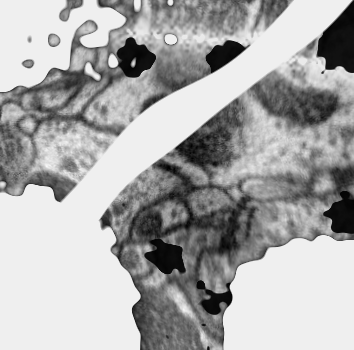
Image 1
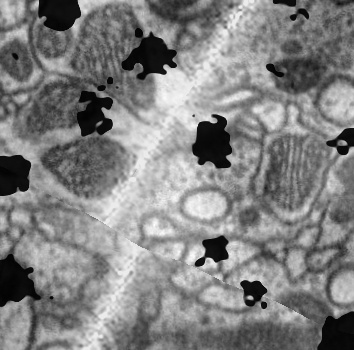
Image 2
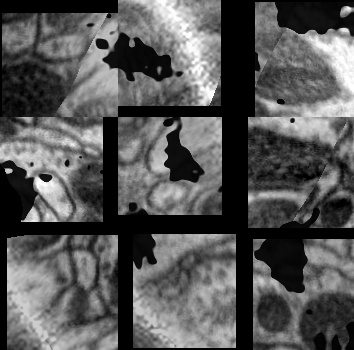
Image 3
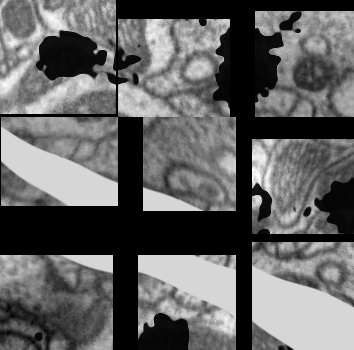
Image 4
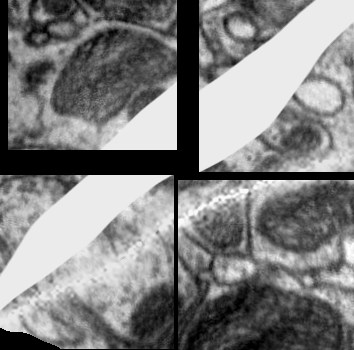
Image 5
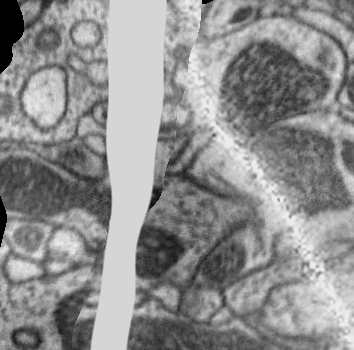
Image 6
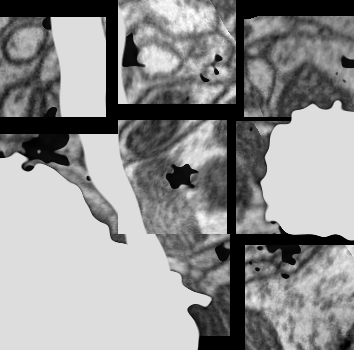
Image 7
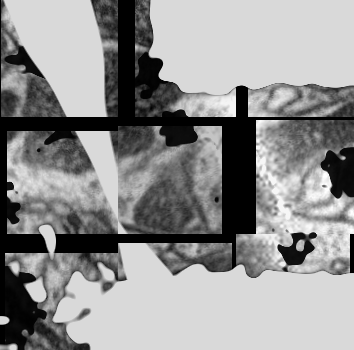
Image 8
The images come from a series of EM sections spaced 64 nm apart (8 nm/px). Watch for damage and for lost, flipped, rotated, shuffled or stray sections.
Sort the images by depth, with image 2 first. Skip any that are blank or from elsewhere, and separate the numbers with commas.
2, 4, 1, 6, 8, 5, 7, 3

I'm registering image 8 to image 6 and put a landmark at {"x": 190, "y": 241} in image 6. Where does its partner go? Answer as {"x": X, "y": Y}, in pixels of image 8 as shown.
{"x": 210, "y": 187}

